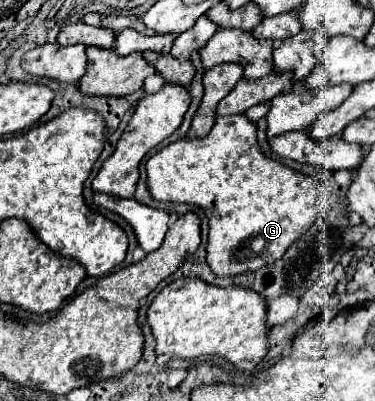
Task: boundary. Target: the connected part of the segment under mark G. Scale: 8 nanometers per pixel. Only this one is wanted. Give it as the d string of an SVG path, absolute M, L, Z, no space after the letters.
M243 114L217 116L215 126L205 138L181 138L165 146L147 160L145 172L147 188L153 200L195 204L205 210L211 234L207 244L207 264L217 278L237 276L277 262L287 248L313 224L317 216L315 200L323 192L319 180L293 172L291 168L265 158L257 146L257 126Z

